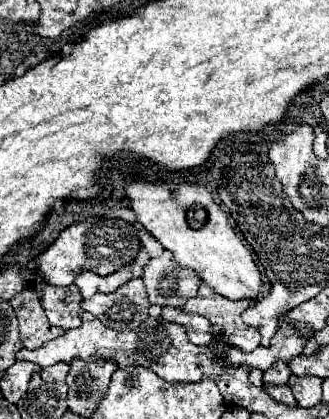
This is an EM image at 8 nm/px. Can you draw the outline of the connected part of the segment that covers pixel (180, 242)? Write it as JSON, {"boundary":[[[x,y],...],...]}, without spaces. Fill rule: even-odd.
{"boundary":[[[132,183],[126,187],[130,207],[136,213],[138,223],[144,225],[164,247],[174,255],[178,265],[192,269],[210,289],[226,299],[254,299],[258,301],[264,291],[264,281],[254,267],[250,247],[246,239],[236,233],[226,211],[212,199],[210,191],[200,185],[174,185],[174,183]],[[192,207],[204,207],[210,211],[210,221],[204,227],[192,229],[188,225],[188,211]],[[168,215],[168,217],[166,217]],[[174,215],[174,221],[170,221]]]}

